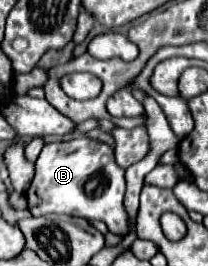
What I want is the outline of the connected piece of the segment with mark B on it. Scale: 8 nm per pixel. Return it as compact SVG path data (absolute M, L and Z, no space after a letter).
M76 137L70 141L46 143L36 159L36 175L26 191L28 211L38 215L64 213L72 217L88 217L104 221L112 233L128 233L128 217L124 211L124 169L114 161L114 149L106 143Z

